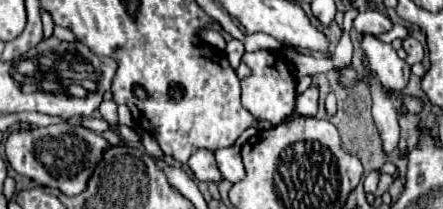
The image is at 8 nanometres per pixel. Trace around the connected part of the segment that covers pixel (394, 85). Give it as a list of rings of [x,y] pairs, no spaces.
[[[365,34],[361,40],[363,54],[367,58],[369,68],[377,74],[379,82],[389,90],[389,92],[403,92],[409,80],[409,64],[397,56],[397,50],[387,44],[377,40],[371,34]]]

